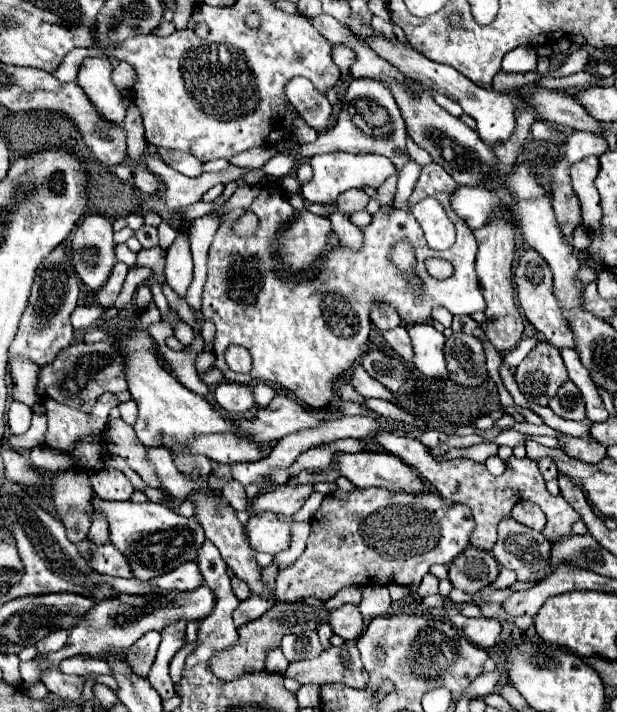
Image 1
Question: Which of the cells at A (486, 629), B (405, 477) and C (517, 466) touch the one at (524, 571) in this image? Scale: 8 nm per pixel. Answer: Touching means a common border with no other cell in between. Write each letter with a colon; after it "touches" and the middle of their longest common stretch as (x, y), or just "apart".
A: apart
B: apart
C: touches (496, 531)

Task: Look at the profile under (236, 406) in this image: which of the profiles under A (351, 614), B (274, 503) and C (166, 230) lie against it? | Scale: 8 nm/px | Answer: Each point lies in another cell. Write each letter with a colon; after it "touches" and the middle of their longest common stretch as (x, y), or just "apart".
A: apart
B: apart
C: apart

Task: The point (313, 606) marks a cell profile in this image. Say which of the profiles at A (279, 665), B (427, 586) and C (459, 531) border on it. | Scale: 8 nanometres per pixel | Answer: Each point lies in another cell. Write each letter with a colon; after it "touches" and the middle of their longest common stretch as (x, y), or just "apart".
A: touches (268, 654)
B: apart
C: touches (300, 600)

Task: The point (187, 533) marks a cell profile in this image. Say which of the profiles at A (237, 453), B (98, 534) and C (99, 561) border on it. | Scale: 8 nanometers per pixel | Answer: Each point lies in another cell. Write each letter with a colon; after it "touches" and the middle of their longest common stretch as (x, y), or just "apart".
A: apart
B: touches (107, 521)
C: touches (123, 555)

